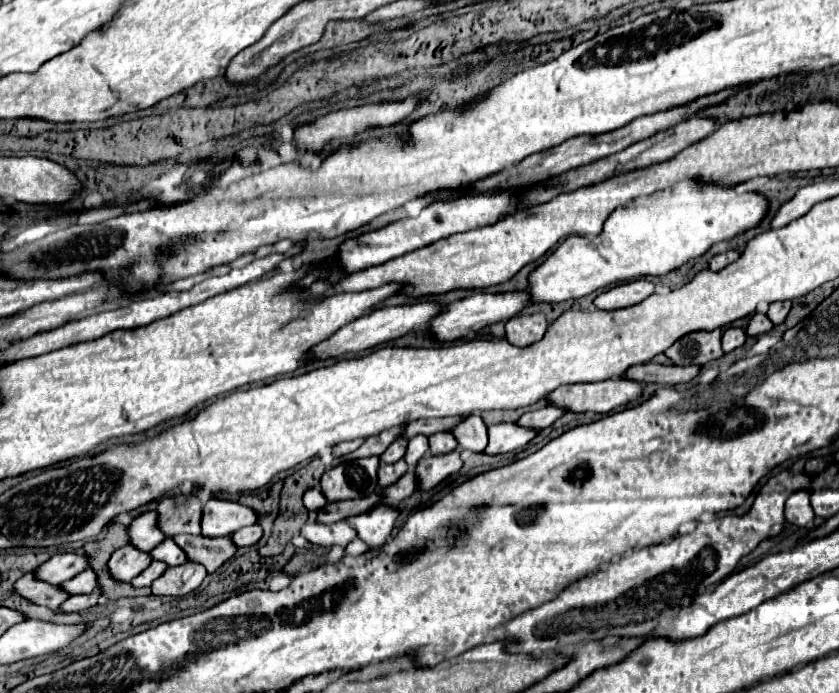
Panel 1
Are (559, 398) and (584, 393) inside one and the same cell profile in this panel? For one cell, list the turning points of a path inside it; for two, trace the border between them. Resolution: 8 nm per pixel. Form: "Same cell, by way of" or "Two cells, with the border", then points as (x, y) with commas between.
Same cell, by way of (571, 396)

